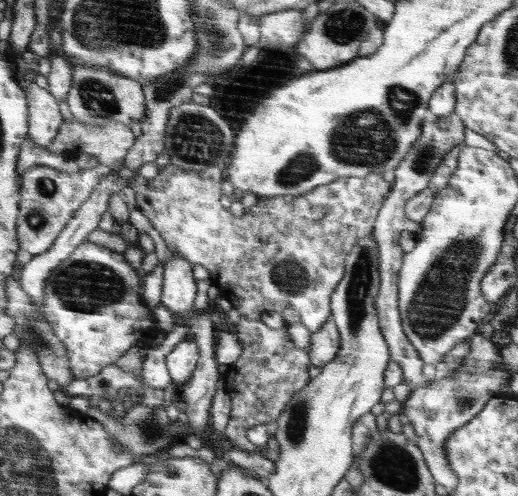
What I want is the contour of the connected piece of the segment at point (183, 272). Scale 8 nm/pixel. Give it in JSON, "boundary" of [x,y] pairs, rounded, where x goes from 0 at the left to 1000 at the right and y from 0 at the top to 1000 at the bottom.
{"boundary":[[[268,421],[253,423],[249,450],[268,470],[282,470],[297,486],[305,526],[317,526],[313,617],[344,635],[355,633],[355,627],[367,627],[378,599],[378,567],[371,554],[367,528],[332,514],[309,468],[297,462],[290,444]]]}

